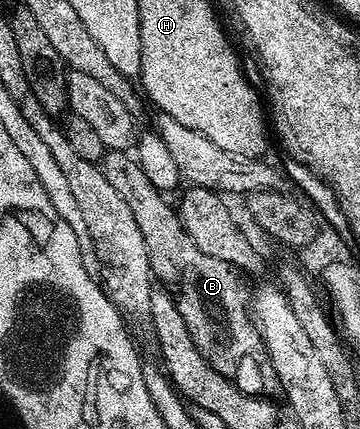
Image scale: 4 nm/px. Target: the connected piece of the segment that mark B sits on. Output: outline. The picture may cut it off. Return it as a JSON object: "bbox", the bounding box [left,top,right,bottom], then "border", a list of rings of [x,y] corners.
{"bbox":[101,149,277,394],"border":[[[121,149],[104,152],[101,168],[105,179],[109,179],[109,184],[121,194],[121,199],[125,199],[129,211],[133,211],[133,219],[137,219],[137,227],[141,227],[141,235],[145,235],[145,247],[149,251],[149,263],[154,280],[170,291],[177,311],[181,311],[181,319],[185,319],[185,323],[189,327],[189,335],[193,339],[197,351],[201,351],[201,355],[213,367],[213,371],[217,371],[225,379],[233,382],[242,393],[270,394],[270,389],[274,390],[277,385],[275,368],[268,361],[263,341],[259,338],[259,333],[255,330],[251,320],[249,285],[247,289],[246,283],[242,281],[244,278],[241,276],[240,270],[221,259],[213,259],[213,255],[205,255],[205,251],[201,251],[197,247],[197,243],[193,243],[193,239],[189,239],[172,202],[170,205],[167,202],[170,200],[164,199],[159,189],[153,187],[153,183],[149,183],[145,171],[141,171],[139,162],[130,152]]]}

